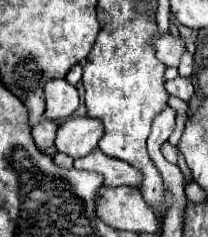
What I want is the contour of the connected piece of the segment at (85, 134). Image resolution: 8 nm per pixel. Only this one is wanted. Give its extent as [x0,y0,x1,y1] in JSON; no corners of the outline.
[57,117,103,159]

